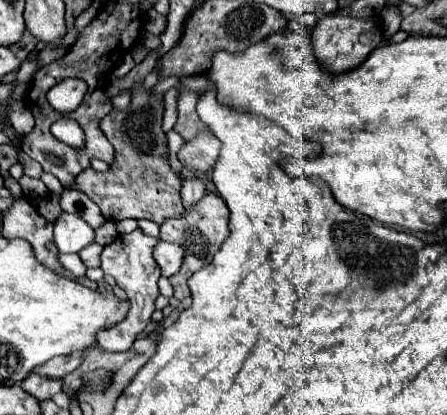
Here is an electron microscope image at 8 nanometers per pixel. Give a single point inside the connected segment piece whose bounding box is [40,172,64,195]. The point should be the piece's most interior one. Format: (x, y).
(52, 183)

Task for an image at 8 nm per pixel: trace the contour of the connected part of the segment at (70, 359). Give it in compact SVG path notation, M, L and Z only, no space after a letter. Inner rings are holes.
M66 355L66 357L54 357L50 361L46 361L44 365L36 367L34 371L40 375L48 375L48 377L64 377L72 371L76 371L82 365L84 357L74 357L74 355Z

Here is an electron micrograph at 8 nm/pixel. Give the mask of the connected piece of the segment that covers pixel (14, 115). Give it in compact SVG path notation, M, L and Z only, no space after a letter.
M12 101L8 105L8 121L18 135L26 135L34 127L34 117L32 117L30 109L26 105L18 105L16 101Z

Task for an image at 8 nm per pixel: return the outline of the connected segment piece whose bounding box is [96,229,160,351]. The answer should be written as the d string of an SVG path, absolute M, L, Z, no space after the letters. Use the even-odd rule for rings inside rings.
M136 229L132 233L120 235L116 241L112 241L110 245L104 245L104 251L100 255L100 269L106 275L112 275L116 279L116 283L126 291L128 301L130 301L130 311L126 313L126 317L120 321L120 325L112 325L106 327L102 331L98 331L96 335L96 343L98 347L102 347L104 351L128 351L132 347L132 343L136 341L136 337L146 329L146 325L152 321L150 315L154 313L154 301L158 297L158 279L160 279L160 267L156 265L152 251L156 247L156 243L160 241L160 237L150 237L146 235L142 229Z

